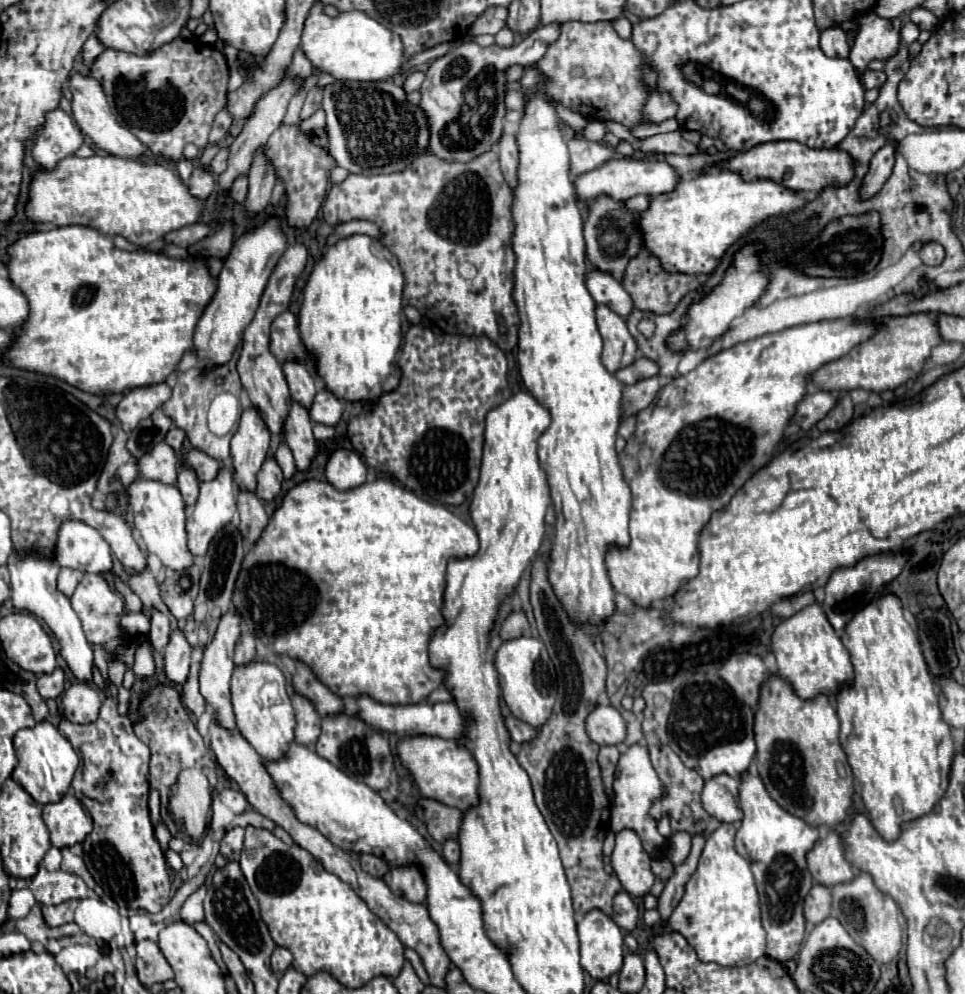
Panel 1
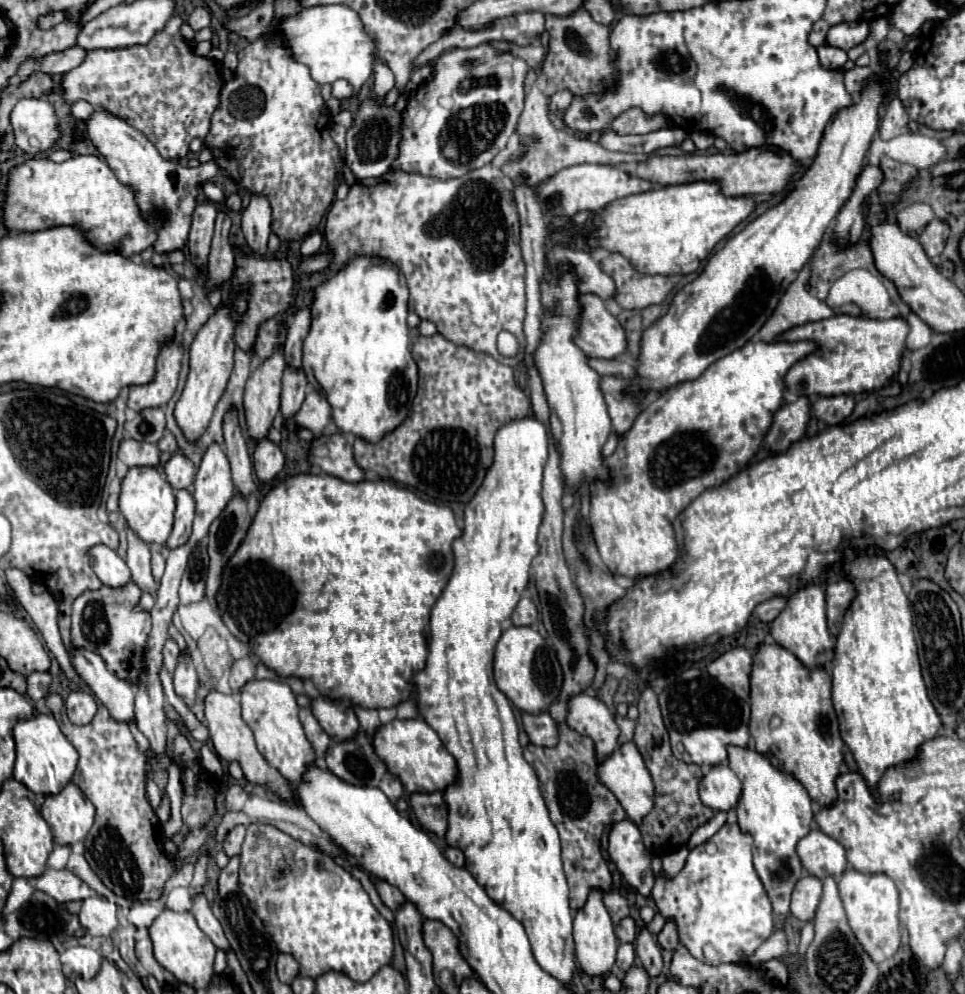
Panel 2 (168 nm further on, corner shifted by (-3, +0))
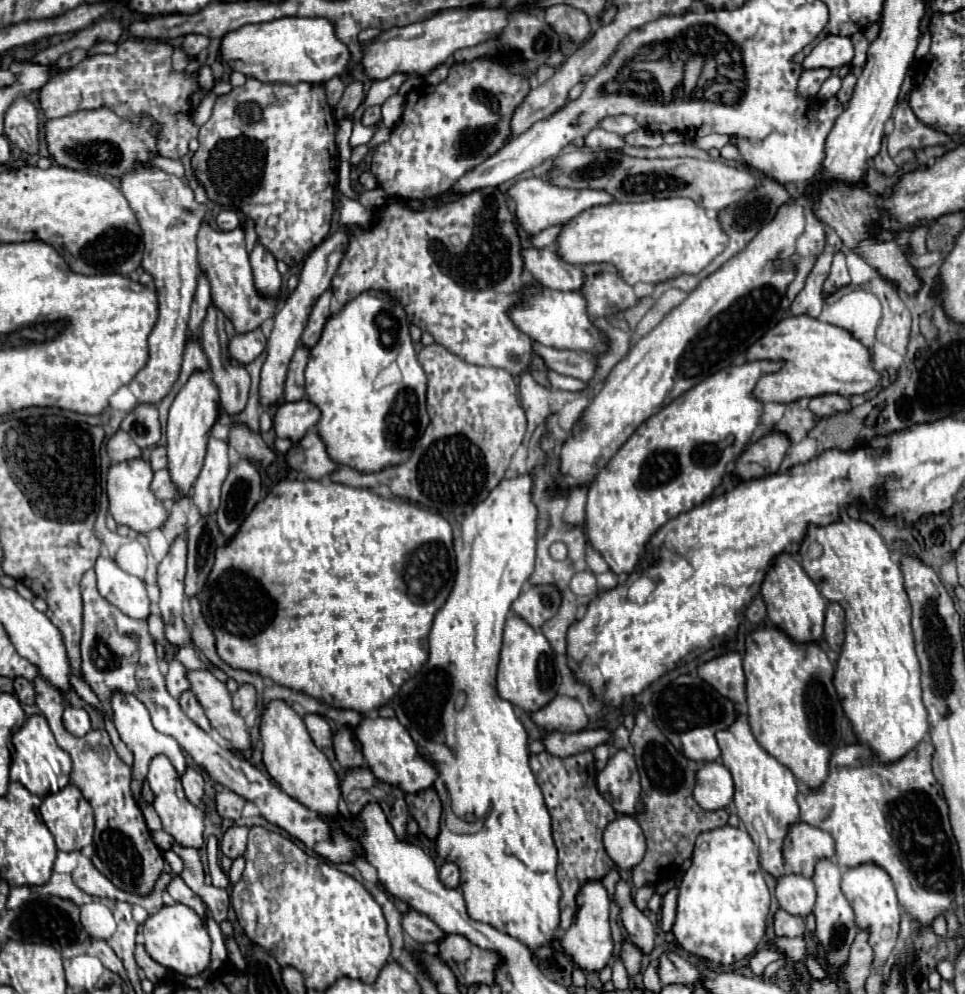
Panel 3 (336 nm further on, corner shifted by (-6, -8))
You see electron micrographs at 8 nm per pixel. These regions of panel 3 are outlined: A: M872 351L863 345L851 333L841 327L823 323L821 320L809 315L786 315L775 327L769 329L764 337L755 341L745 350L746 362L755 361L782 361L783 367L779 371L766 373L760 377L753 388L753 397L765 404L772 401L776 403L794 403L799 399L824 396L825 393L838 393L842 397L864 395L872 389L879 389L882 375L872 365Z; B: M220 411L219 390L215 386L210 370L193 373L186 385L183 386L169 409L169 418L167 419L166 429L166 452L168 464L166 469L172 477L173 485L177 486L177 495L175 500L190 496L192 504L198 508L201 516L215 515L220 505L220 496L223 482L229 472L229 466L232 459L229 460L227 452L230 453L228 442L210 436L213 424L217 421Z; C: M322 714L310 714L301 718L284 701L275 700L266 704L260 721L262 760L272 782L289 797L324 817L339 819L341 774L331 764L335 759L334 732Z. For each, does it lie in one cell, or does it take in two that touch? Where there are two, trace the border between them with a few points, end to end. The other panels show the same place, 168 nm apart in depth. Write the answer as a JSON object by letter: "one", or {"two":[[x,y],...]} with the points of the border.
{"A":"one","B":{"two":[[210,436],[206,444],[203,464],[191,487],[190,495]]},"C":{"two":[[304,718],[303,724],[310,739],[330,762]]}}

